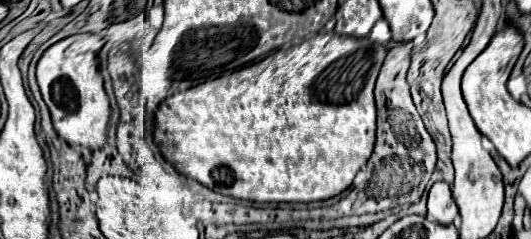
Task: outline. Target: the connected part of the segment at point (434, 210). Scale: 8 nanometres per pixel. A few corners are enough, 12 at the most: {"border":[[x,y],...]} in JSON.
{"border":[[439,181],[429,191],[429,215],[453,223],[457,203],[451,185]]}

